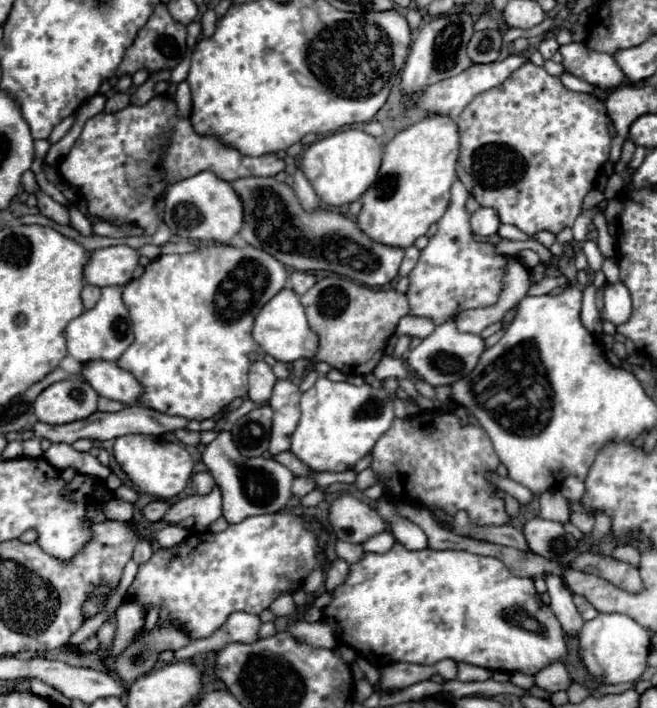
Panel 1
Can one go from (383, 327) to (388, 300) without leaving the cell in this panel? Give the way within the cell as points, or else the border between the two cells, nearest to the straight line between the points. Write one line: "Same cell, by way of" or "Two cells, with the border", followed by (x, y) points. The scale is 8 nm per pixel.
Same cell, by way of (385, 314)

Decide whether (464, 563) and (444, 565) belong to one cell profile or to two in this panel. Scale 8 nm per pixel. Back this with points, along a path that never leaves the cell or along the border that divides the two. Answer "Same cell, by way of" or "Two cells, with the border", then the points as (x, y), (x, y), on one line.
Same cell, by way of (454, 565)

